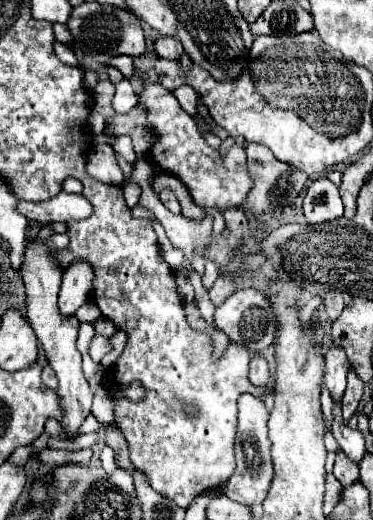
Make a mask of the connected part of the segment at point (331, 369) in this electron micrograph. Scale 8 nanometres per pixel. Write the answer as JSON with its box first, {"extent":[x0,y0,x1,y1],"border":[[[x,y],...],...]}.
{"extent":[326,348,348,402],"border":[[[328,348],[326,350],[326,388],[334,402],[342,400],[346,390],[346,374],[348,374],[348,360],[342,348]]]}

